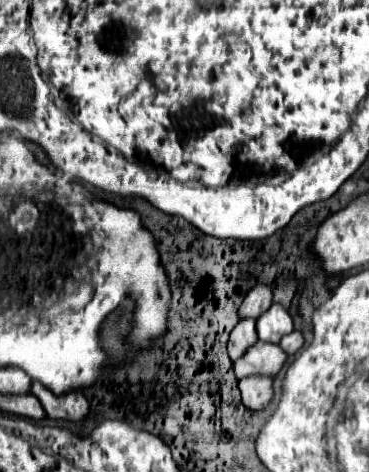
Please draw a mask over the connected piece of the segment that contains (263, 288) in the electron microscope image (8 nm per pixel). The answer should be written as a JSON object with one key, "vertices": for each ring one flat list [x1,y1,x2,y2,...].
{"vertices":[[255,285,251,293,247,293,247,297,243,299,239,315,257,319,263,311,269,309,271,303,273,303,273,289,269,289,269,285]]}

